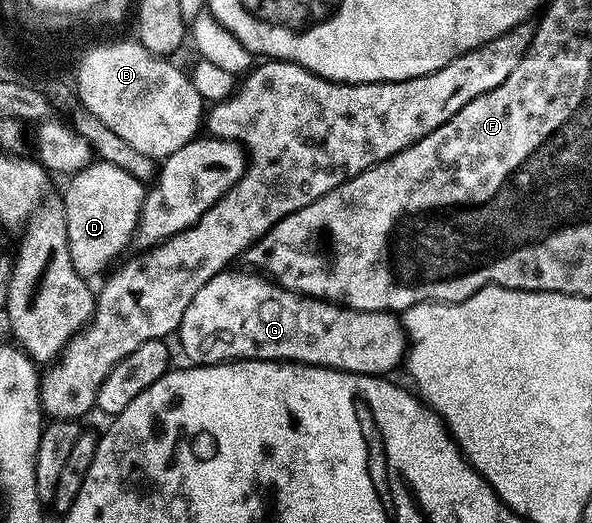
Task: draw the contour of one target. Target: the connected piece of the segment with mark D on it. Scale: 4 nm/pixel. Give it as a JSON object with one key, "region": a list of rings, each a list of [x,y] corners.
{"region":[[[95,160],[80,172],[69,175],[64,193],[64,205],[66,207],[66,223],[68,224],[68,252],[72,256],[72,268],[82,278],[93,279],[93,274],[98,274],[113,258],[118,257],[134,240],[134,233],[140,220],[142,205],[146,199],[147,187],[132,172],[126,172],[124,168],[118,168],[116,164],[108,164],[101,160]]]}

